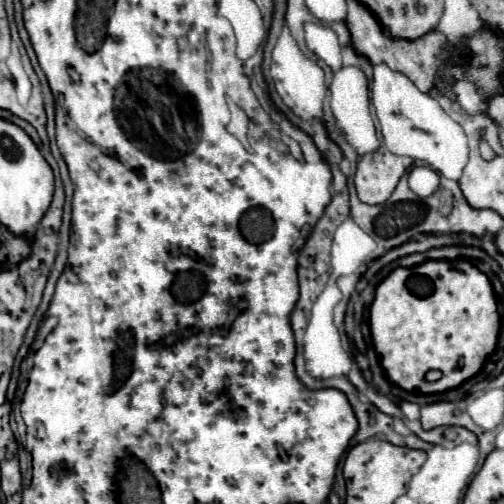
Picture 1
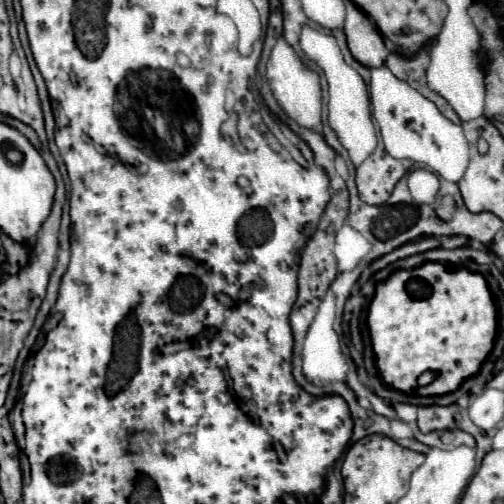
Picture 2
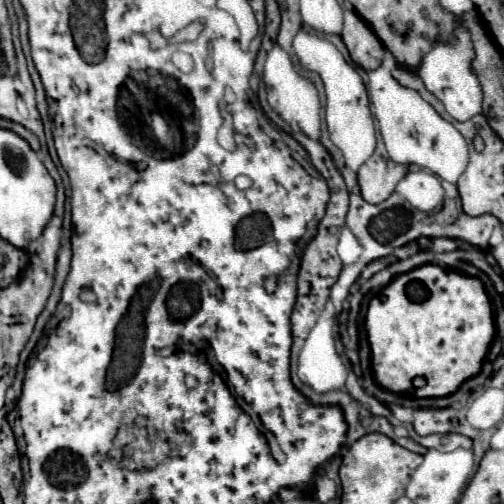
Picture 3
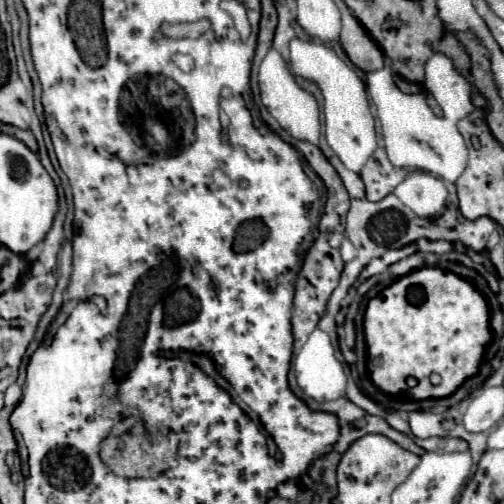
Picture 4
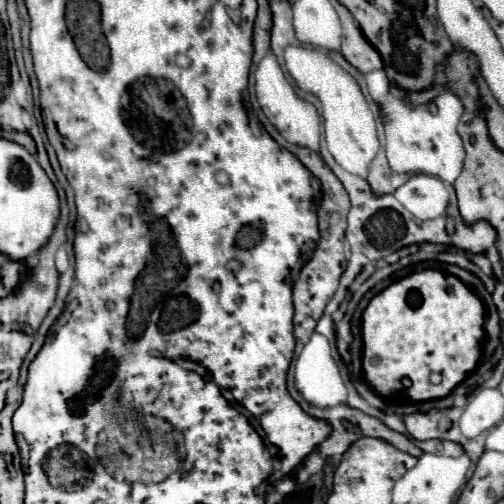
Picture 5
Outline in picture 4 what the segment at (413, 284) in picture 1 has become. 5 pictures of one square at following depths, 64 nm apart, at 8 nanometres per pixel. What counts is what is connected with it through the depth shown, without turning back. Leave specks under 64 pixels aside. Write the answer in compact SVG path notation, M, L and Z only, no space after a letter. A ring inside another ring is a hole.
M420 268L398 278L368 302L364 314L364 338L368 346L368 372L372 382L384 394L404 392L414 400L450 396L466 378L478 373L484 351L493 339L488 320L488 306L482 294L470 282L452 272L446 274L440 268ZM432 372L442 376L442 382L438 386L432 386L428 380ZM406 376L416 376L418 384L414 388L408 388Z

